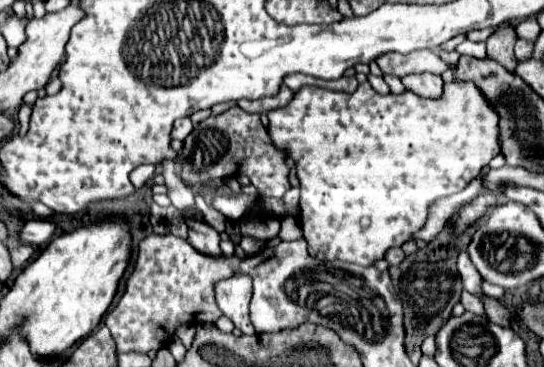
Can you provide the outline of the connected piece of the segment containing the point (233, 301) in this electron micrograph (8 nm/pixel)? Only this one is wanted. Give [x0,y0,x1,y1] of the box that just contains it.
[217,274,255,334]

